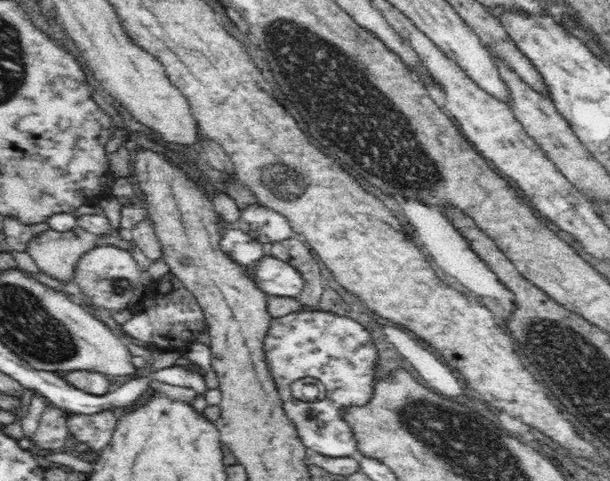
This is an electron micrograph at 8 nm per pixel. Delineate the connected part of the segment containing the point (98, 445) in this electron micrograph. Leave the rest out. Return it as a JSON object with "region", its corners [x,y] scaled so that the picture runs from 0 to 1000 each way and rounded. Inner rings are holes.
{"region":[[[172,850],[166,859],[136,863],[136,859],[113,859],[107,867],[107,884],[116,900],[116,921],[139,921],[146,938],[166,942],[185,913],[192,867],[185,850]]]}

